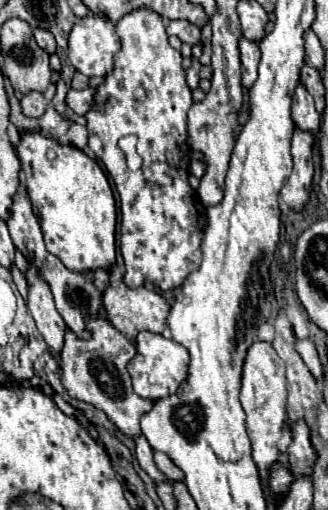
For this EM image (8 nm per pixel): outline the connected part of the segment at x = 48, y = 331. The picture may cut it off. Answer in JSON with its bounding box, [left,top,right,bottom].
[27,259,65,355]

